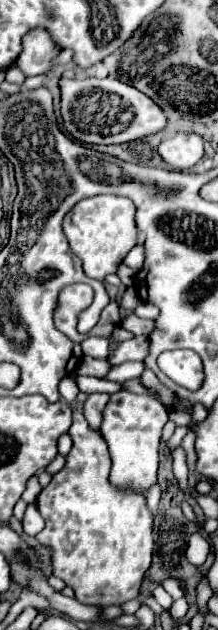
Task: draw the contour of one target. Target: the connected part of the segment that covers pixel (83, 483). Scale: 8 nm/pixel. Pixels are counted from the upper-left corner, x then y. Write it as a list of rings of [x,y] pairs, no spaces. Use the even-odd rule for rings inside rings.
[[[81,409],[73,411],[73,425],[69,433],[73,437],[73,447],[67,455],[67,463],[59,473],[53,475],[51,483],[43,487],[37,497],[37,509],[45,519],[45,529],[37,535],[37,539],[41,545],[47,545],[51,549],[53,575],[63,579],[65,585],[69,585],[75,591],[75,599],[79,603],[97,607],[123,605],[125,601],[131,601],[141,593],[145,573],[151,565],[155,547],[151,531],[153,517],[145,505],[143,495],[121,493],[113,485],[109,485],[109,447],[101,433],[89,429]]]

